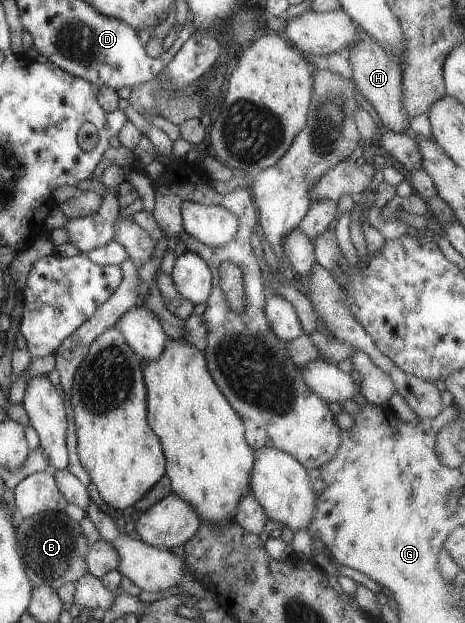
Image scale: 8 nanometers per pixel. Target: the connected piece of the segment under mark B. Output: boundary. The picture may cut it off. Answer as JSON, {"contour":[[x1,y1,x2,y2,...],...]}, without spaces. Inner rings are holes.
{"contour":[[43,511,35,517,20,519,17,526,17,543,24,560,25,573,33,586,48,585,57,589,65,583,76,582,87,573,85,557,91,544,83,535,79,522,67,516,65,511]]}

